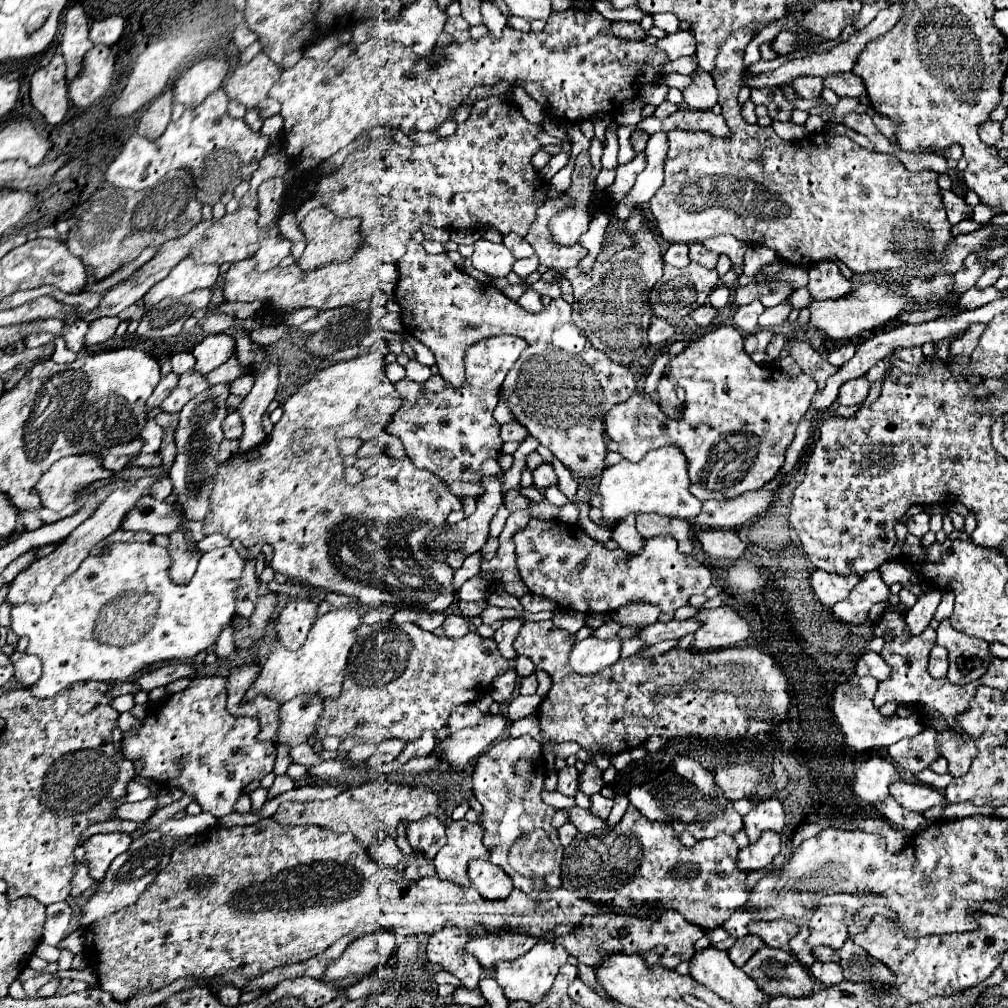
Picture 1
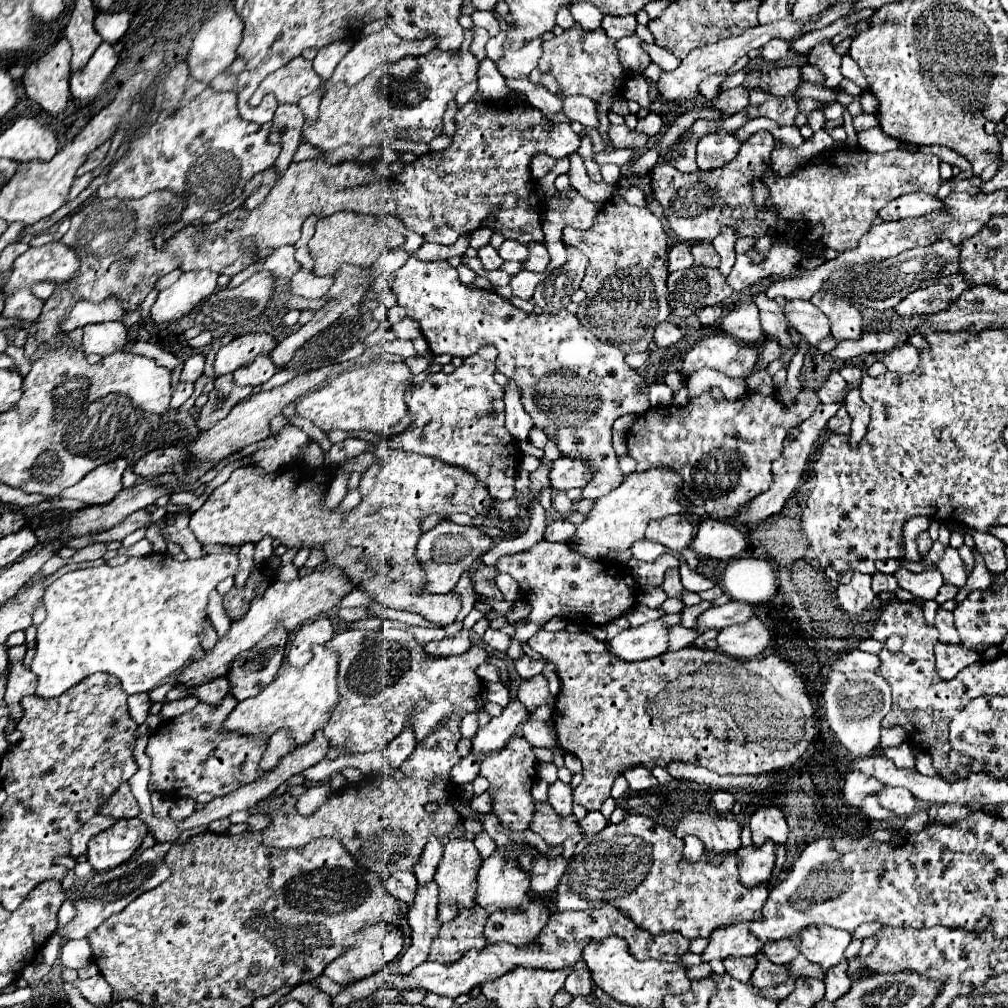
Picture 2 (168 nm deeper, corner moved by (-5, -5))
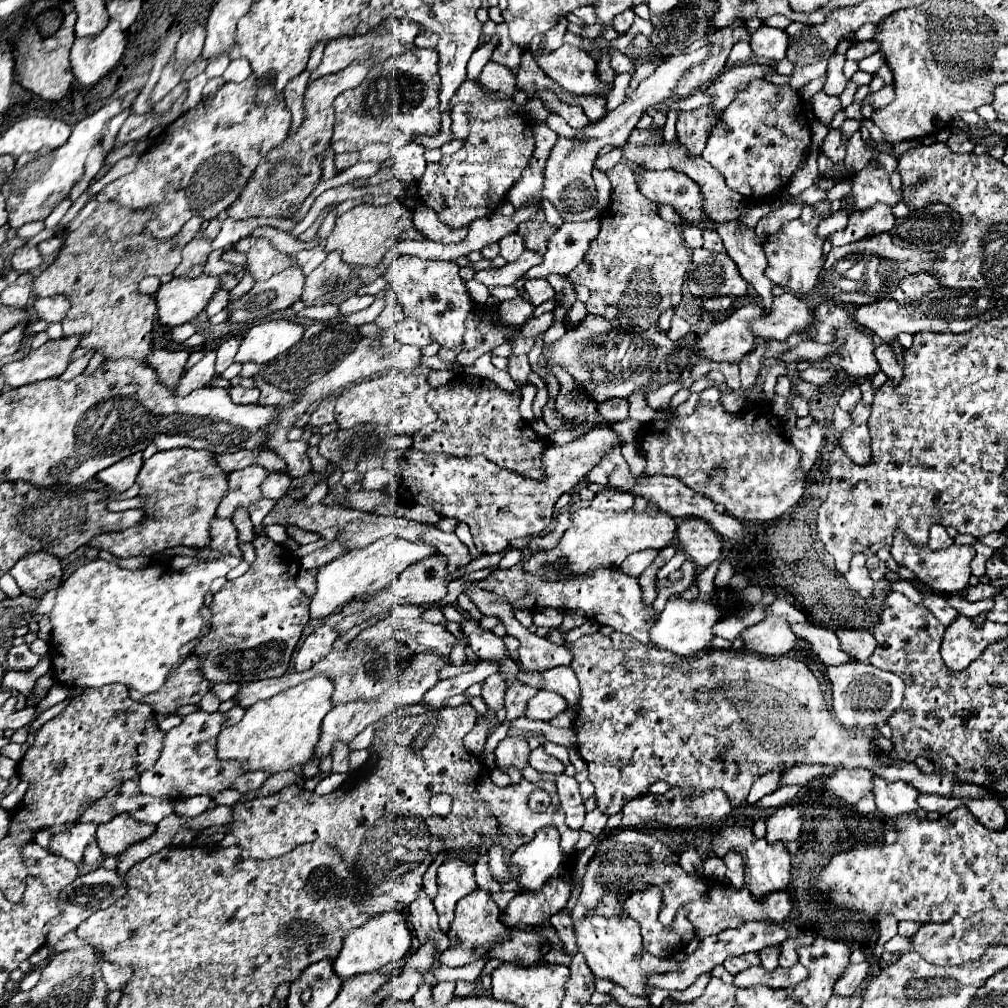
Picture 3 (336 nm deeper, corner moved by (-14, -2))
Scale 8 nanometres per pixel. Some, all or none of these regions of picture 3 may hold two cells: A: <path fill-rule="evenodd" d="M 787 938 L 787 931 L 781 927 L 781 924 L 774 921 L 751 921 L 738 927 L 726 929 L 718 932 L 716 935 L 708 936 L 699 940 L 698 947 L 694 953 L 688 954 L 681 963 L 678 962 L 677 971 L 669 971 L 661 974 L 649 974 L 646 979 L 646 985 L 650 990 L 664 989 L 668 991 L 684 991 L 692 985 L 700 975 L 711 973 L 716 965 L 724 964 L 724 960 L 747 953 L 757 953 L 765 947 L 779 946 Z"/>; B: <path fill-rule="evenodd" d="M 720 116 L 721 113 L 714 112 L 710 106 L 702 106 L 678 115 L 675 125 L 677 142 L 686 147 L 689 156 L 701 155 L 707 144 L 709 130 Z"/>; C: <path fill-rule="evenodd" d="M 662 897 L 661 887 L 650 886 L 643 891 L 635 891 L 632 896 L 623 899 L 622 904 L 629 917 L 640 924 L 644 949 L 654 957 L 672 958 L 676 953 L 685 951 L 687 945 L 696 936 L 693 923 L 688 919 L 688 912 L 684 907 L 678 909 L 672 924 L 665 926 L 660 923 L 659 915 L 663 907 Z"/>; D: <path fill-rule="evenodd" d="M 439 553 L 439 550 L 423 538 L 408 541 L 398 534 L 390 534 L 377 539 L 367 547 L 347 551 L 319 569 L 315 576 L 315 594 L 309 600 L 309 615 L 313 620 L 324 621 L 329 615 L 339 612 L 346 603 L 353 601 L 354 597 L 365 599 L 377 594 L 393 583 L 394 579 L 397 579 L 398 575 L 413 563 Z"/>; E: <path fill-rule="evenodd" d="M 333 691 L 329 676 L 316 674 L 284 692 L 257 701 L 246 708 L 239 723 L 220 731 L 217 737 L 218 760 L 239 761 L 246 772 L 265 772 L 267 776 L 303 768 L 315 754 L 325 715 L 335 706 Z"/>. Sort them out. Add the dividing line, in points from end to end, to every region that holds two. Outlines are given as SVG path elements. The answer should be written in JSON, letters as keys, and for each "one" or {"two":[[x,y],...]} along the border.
{"A":"one","B":"one","C":"one","D":"one","E":"one"}

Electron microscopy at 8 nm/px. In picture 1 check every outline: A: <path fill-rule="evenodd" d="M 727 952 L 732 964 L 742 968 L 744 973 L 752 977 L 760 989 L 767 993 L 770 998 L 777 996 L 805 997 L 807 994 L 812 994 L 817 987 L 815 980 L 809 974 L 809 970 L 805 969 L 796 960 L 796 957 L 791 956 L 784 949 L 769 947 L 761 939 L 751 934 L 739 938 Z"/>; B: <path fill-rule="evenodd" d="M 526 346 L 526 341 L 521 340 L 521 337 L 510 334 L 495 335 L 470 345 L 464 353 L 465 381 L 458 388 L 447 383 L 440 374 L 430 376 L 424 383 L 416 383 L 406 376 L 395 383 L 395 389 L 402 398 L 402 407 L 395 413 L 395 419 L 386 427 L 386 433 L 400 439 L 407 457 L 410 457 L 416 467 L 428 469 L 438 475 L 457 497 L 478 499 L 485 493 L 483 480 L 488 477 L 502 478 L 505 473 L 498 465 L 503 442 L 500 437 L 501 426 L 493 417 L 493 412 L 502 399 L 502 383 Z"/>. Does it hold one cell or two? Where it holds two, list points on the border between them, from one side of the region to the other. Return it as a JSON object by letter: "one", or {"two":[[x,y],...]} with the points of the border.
{"A":{"two":[[764,944],[751,956],[740,967]]},"B":"one"}

